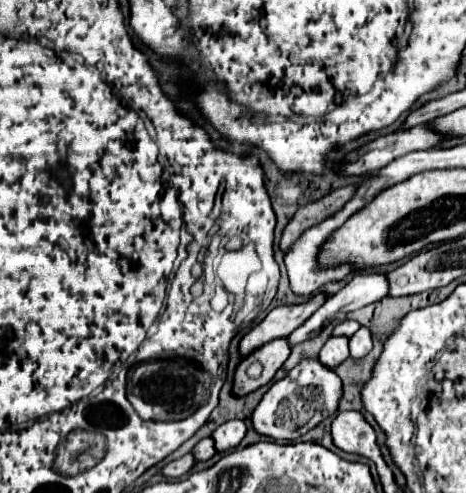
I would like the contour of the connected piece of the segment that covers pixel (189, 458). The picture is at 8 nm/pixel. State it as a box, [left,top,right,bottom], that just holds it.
[163,453,195,477]

